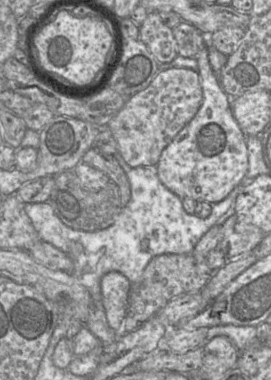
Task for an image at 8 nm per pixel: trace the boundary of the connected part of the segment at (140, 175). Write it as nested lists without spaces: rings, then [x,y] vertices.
[[[118,152],[114,156],[128,177],[131,198],[108,228],[94,232],[75,230],[60,220],[49,201],[24,204],[25,212],[40,240],[52,244],[72,258],[72,273],[87,288],[92,298],[90,314],[85,325],[102,344],[111,344],[124,333],[115,331],[108,325],[102,304],[101,278],[108,272],[117,271],[124,274],[133,284],[139,280],[152,258],[163,254],[192,253],[202,236],[219,224],[219,220],[233,208],[243,186],[236,187],[224,200],[212,204],[212,212],[207,218],[200,218],[185,211],[182,199],[160,181],[156,166],[133,168]]]

